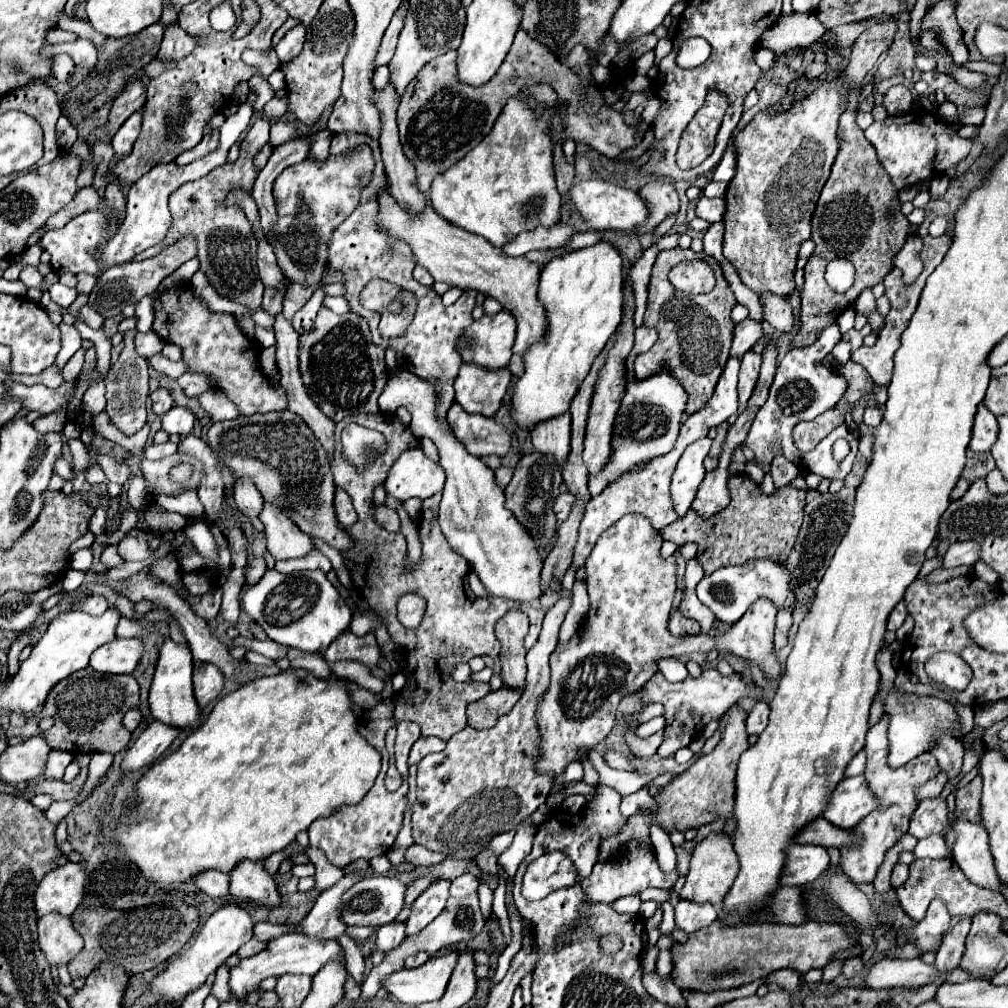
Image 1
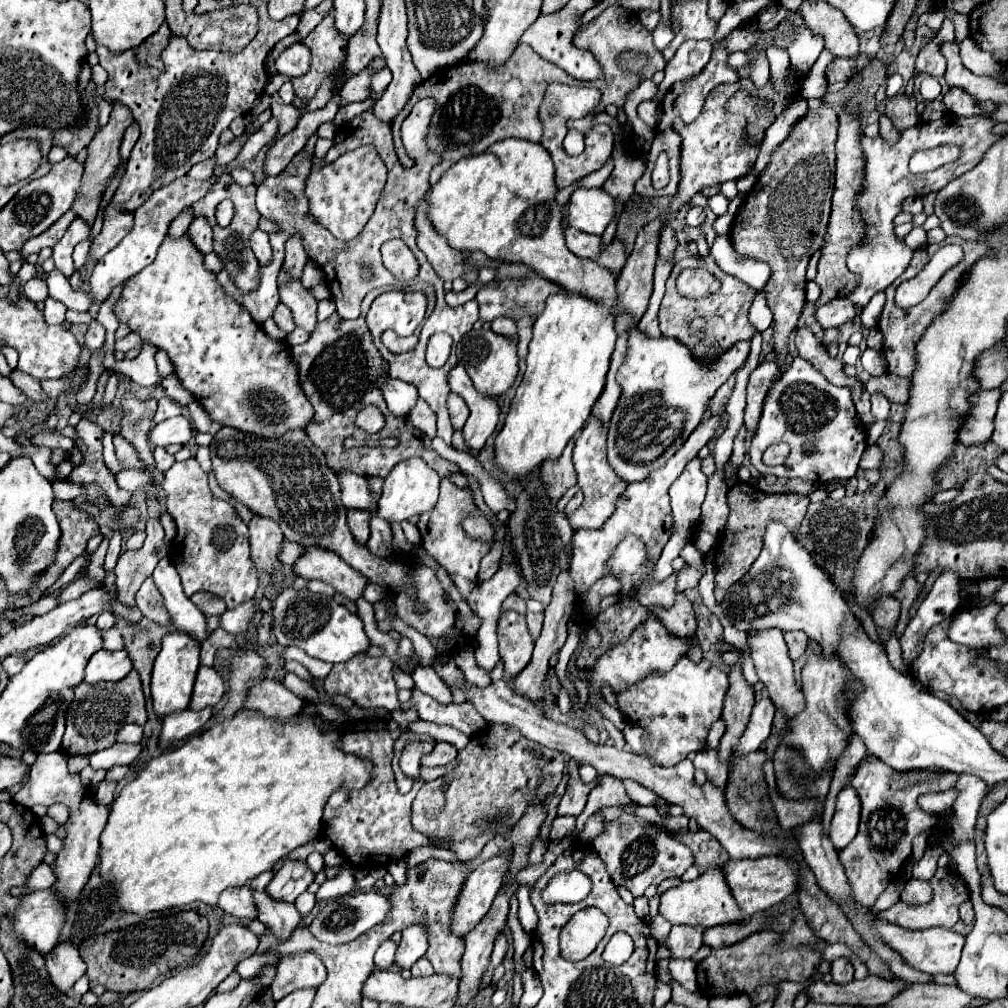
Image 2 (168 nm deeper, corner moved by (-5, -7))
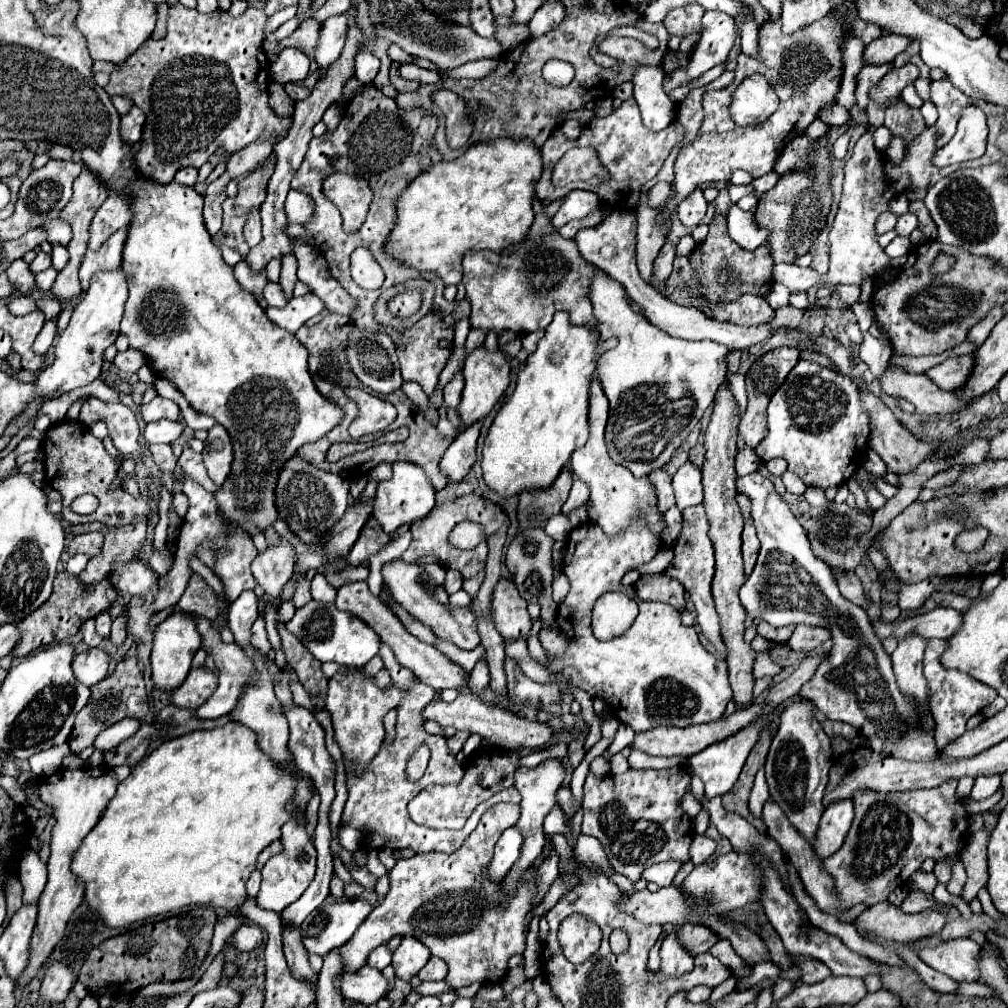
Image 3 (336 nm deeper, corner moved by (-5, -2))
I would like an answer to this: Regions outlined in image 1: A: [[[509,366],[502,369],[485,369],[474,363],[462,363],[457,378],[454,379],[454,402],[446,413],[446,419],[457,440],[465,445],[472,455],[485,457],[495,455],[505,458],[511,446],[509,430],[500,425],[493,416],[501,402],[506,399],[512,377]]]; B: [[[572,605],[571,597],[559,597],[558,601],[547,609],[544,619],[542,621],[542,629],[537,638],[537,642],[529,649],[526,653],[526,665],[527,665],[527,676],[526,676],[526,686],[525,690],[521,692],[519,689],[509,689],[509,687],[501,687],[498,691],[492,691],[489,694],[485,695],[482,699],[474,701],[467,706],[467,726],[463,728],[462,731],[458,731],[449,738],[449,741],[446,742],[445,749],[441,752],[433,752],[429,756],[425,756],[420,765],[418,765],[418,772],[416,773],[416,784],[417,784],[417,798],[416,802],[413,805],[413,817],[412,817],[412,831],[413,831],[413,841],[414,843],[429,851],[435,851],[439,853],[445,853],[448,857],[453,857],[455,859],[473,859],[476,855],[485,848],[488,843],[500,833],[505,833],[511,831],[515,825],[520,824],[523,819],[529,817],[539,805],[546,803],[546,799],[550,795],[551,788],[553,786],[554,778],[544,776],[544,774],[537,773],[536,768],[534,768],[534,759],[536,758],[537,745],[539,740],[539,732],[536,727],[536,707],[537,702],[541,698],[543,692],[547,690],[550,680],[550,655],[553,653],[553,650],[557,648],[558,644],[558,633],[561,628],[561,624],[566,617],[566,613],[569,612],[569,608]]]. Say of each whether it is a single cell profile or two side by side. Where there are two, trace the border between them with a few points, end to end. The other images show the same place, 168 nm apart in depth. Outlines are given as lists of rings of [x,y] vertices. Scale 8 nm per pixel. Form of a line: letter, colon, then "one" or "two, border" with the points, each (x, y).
A: two, border (454, 402), (456, 401), (468, 412), (479, 412), (492, 417)
B: two, border (522, 692), (510, 711), (503, 714), (492, 726), (482, 729), (467, 726)

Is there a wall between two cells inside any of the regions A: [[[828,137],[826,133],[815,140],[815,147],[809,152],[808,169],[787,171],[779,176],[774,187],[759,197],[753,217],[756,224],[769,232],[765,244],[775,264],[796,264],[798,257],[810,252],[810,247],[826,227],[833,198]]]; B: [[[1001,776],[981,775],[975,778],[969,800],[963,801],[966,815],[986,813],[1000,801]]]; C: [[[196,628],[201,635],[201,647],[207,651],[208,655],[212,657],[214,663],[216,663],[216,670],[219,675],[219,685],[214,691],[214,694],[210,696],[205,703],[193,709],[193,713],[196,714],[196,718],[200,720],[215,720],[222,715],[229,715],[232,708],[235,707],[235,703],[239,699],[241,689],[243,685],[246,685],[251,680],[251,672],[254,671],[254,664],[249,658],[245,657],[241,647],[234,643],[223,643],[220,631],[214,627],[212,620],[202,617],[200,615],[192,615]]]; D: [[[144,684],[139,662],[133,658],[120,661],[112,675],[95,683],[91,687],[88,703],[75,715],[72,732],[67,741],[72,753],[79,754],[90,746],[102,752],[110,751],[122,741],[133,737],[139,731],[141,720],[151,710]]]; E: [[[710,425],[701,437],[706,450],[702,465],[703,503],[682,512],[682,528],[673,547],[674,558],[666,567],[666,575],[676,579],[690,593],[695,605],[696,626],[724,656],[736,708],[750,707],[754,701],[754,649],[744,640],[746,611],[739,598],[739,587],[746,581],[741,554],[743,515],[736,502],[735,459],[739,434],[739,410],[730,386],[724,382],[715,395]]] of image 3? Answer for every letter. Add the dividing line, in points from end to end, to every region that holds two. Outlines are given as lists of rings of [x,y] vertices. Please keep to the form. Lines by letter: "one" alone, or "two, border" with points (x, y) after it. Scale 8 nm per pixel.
A: one
B: two, border (999, 789), (982, 800), (972, 802), (968, 800)
C: one
D: two, border (140, 720), (133, 717), (124, 717), (113, 722), (93, 741), (93, 745)
E: two, border (703, 503), (714, 551), (710, 591), (726, 651), (724, 655)

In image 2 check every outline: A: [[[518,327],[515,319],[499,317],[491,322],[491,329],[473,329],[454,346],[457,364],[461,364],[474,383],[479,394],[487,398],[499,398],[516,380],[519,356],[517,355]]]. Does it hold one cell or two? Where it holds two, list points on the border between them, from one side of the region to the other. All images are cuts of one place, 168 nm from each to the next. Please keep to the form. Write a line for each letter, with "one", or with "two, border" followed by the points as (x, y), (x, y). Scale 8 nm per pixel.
A: two, border (491, 329), (503, 335), (515, 340)

